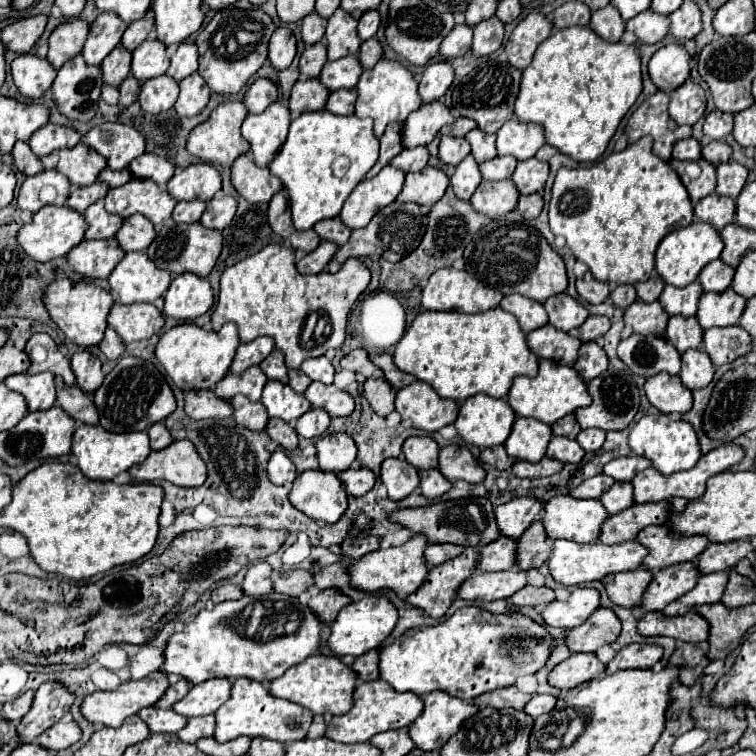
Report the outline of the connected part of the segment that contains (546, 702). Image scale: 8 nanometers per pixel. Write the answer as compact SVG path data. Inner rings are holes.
M534 694L532 700L524 706L524 712L530 714L532 718L538 718L546 712L550 712L554 706L556 706L556 696L550 696L550 694Z

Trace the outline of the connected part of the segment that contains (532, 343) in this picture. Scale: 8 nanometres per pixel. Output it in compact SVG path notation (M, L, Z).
M550 324L528 332L526 342L528 342L528 348L538 358L562 362L562 364L568 364L568 366L572 366L576 362L578 348L582 344L578 338L572 338L566 332L552 328Z

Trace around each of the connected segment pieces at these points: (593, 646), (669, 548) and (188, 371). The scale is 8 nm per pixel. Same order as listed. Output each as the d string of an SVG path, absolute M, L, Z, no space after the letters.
M598 608L584 624L566 632L572 652L596 652L620 636L620 620L610 608Z
M668 524L646 526L646 530L638 534L638 542L650 550L644 566L648 566L652 572L694 560L708 546L706 536L676 536L674 532L670 532Z
M232 322L224 324L218 332L206 332L196 324L180 324L160 336L154 354L180 390L208 390L228 374L238 344L238 328Z

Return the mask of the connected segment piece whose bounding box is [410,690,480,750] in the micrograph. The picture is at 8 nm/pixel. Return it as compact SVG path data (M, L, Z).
M442 690L430 692L424 696L424 702L422 716L410 726L410 736L420 750L442 750L450 736L480 710L474 702L454 698Z

